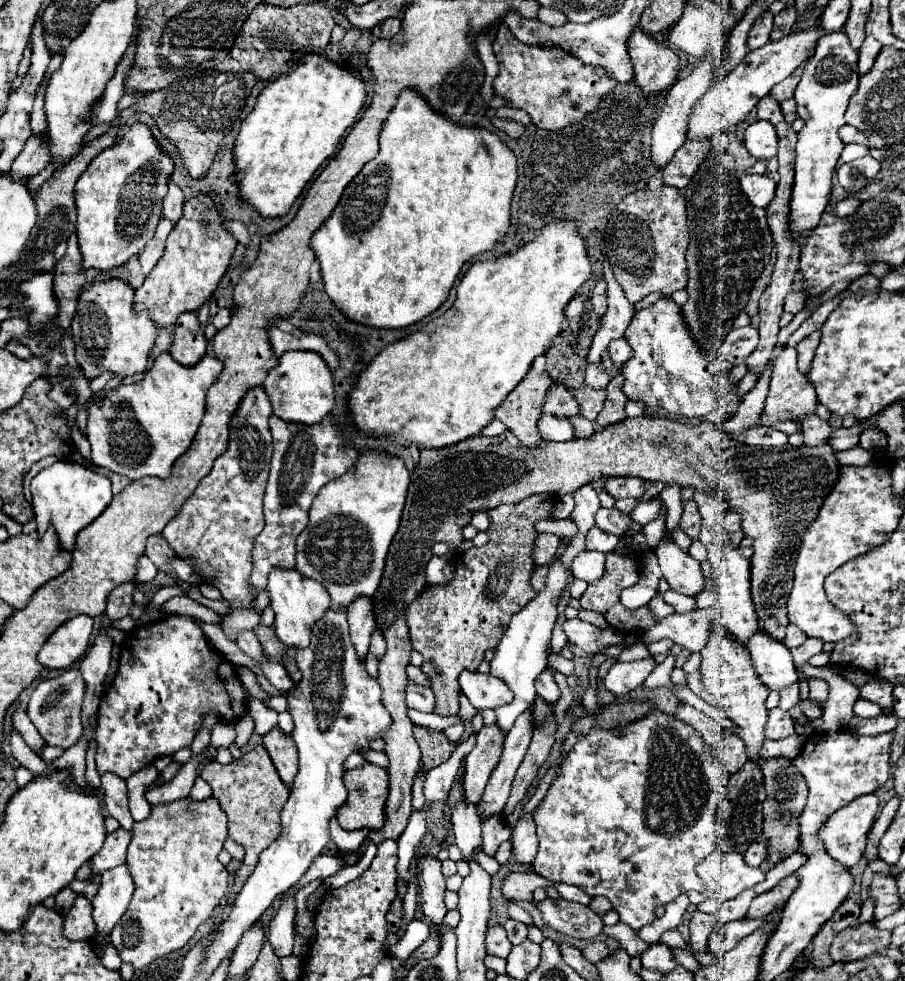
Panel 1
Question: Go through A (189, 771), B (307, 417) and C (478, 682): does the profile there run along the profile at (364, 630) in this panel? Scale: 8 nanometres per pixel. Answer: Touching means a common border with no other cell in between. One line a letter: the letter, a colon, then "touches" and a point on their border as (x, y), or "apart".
A: apart
B: apart
C: apart

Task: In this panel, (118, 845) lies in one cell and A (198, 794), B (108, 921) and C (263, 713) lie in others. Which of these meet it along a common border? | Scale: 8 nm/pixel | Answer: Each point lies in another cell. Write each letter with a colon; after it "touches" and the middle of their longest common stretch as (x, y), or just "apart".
A: apart
B: touches (112, 868)
C: apart

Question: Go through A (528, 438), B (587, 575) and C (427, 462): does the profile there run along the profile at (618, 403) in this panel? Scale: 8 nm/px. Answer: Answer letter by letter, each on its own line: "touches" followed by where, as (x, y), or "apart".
A: apart
B: apart
C: touches (614, 423)

